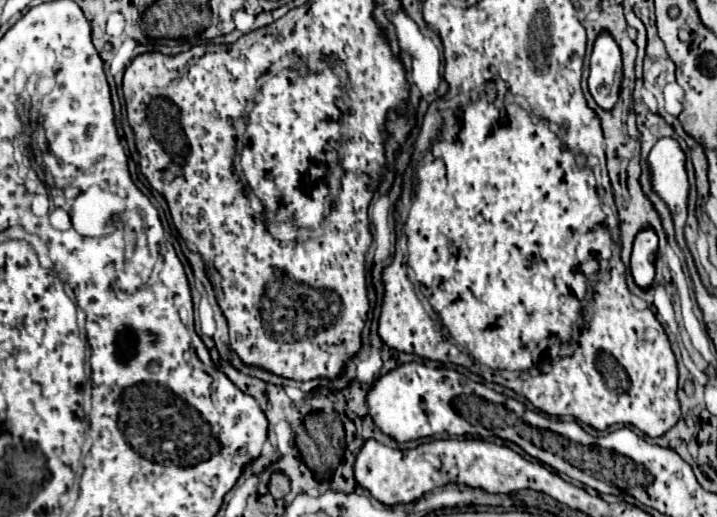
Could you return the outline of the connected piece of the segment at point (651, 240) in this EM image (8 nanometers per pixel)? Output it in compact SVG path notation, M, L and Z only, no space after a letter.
M644 228L636 234L632 250L632 276L640 288L650 288L654 282L654 260L658 250L658 236L652 228Z

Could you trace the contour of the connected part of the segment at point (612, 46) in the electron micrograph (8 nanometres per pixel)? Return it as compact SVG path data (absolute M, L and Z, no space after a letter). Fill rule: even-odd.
M602 30L594 42L590 56L588 88L598 106L610 110L618 102L622 80L622 56L616 40L608 30Z

